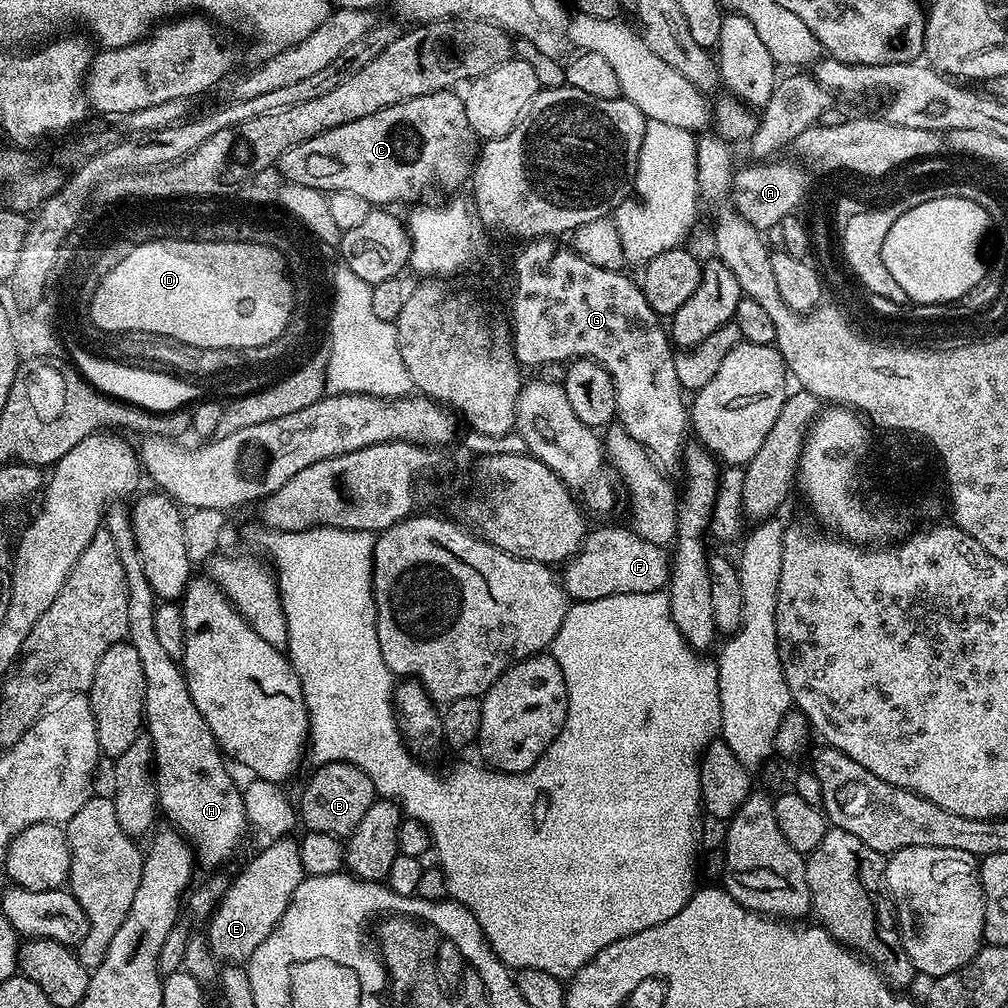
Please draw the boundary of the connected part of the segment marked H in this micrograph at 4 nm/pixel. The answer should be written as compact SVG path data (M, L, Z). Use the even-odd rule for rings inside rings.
M128 540L117 543L116 549L118 550L118 558L122 562L122 570L126 574L126 586L128 587L128 601L126 602L126 618L128 619L128 634L126 637L127 643L134 646L134 650L138 650L138 659L142 661L142 678L144 679L144 724L146 725L146 734L152 740L152 758L154 761L154 771L156 774L156 798L158 801L159 811L162 816L169 820L171 827L175 831L179 832L189 844L192 845L192 850L197 861L200 860L204 864L209 864L210 867L216 868L223 860L228 860L236 852L236 847L240 844L240 839L244 836L244 831L250 828L247 812L244 809L243 796L241 785L236 785L232 781L232 776L228 773L228 768L225 757L222 755L219 744L216 743L214 734L210 730L210 726L206 726L206 722L202 718L202 714L198 710L198 706L194 706L194 698L190 698L190 690L188 689L188 683L184 680L184 674L181 665L178 663L177 657L166 654L166 649L160 645L158 634L154 631L154 614L158 607L158 601L155 592L153 592L150 582L146 578L146 570L142 566L142 558L140 557L140 551L135 541ZM184 776L216 776L212 780L212 784L180 784L184 780Z

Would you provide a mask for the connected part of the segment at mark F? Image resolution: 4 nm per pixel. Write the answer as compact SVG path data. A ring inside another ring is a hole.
M631 527L596 528L585 535L583 544L562 571L562 587L572 602L610 598L614 594L646 594L661 591L667 585L670 556L661 545L642 538Z

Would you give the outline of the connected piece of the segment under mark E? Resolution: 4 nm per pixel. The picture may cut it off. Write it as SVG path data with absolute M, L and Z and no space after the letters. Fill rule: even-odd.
M276 838L266 845L248 865L244 872L240 872L232 880L232 885L224 892L224 897L219 897L218 903L213 907L211 915L207 917L206 935L208 945L217 961L224 964L243 965L254 954L254 950L271 934L277 924L284 918L288 903L292 900L294 890L304 881L306 875L300 857L300 845L292 838Z

